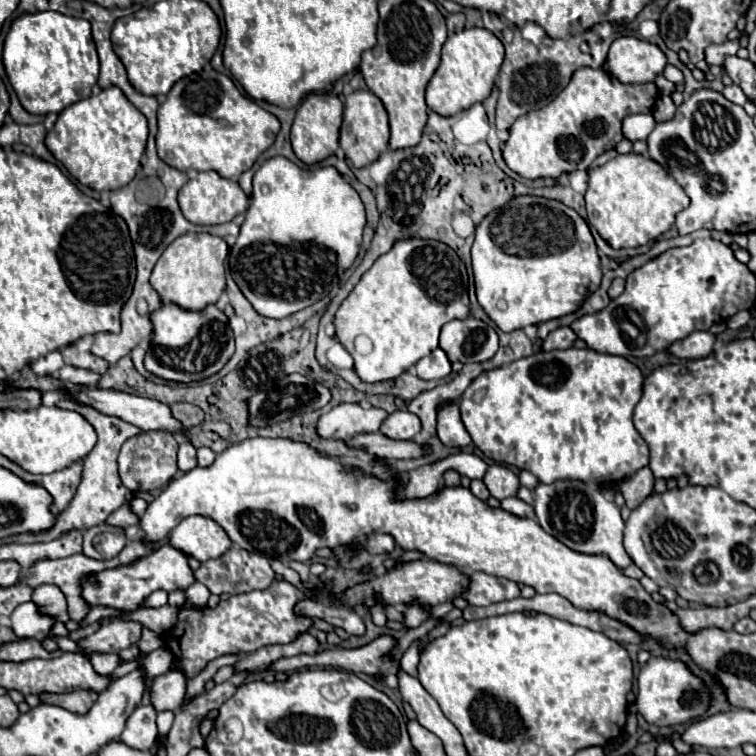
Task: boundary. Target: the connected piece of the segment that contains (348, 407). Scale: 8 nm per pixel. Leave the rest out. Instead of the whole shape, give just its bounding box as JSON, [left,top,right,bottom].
[318,403,388,439]

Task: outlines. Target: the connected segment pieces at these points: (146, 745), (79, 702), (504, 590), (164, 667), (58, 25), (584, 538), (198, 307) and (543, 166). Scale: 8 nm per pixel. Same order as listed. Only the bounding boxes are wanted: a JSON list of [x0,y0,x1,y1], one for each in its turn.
[[120,705,156,751],[40,689,98,713],[462,571,520,607],[140,647,172,679],[2,11,100,115],[534,481,632,569],[150,233,228,311],[502,67,658,179]]

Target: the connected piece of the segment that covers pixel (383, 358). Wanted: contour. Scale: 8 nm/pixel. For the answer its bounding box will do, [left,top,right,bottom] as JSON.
[334,239,468,383]

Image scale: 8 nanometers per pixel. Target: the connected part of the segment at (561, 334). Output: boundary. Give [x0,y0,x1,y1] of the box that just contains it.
[542,327,576,351]

